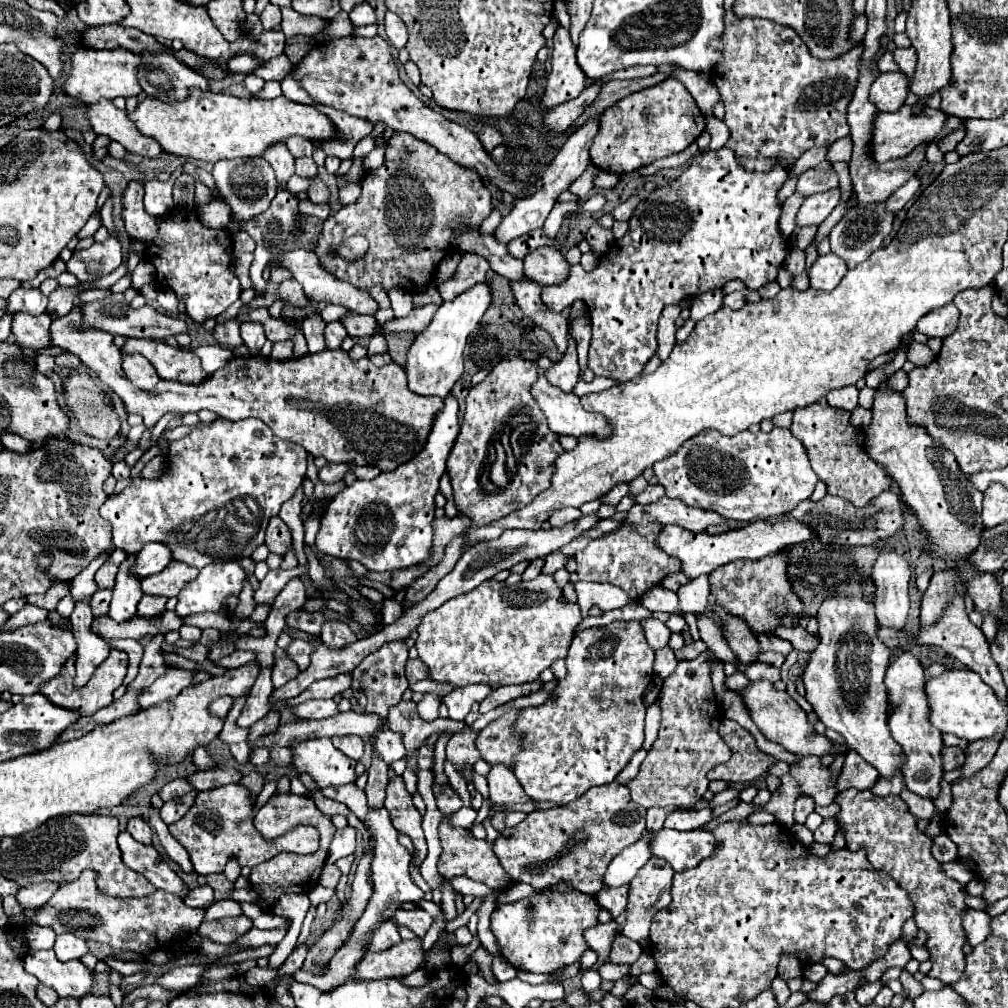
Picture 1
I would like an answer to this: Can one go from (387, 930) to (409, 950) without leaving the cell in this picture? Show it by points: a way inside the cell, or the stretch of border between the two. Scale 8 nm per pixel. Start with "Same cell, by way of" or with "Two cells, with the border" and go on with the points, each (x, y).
Two cells, with the border (367, 950), (372, 953), (385, 951), (386, 949), (389, 949), (390, 947), (397, 945), (401, 940)

